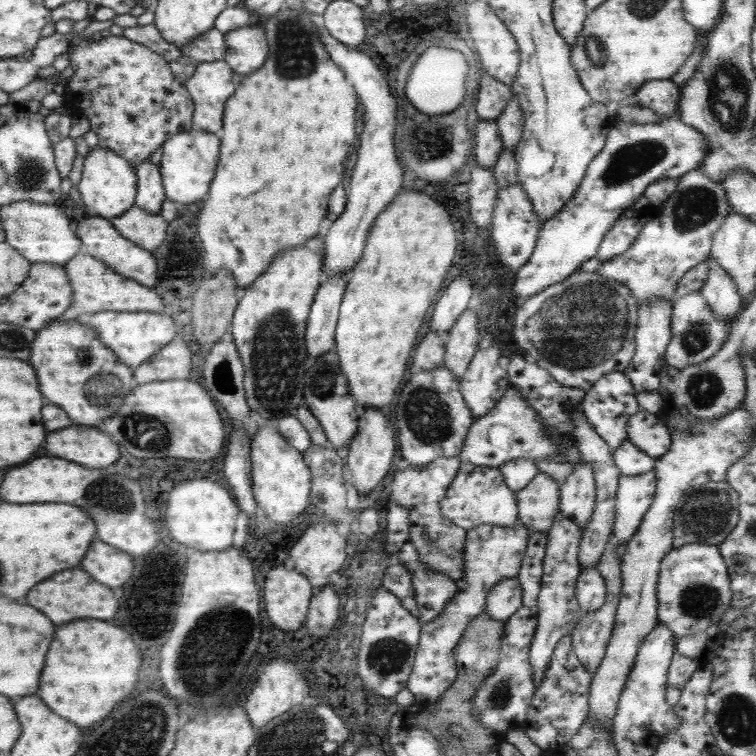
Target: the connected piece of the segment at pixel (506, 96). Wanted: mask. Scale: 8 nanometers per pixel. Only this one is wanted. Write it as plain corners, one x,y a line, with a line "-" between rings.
481,71
480,90
478,90
478,102
476,102
476,113
480,120
495,122
504,111
513,93
509,85
504,85

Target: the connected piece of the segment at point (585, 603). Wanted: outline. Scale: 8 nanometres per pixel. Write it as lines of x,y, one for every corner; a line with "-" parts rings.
597,565
581,570
575,586
575,598
582,610
595,612
604,604
607,591
605,582

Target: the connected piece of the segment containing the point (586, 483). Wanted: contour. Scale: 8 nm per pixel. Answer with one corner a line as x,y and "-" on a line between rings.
580,458
574,463
574,471
559,486
559,510
584,530
594,512
595,494
594,471

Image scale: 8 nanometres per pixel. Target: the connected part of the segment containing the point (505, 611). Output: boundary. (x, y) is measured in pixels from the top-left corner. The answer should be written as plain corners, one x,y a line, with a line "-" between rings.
517,576
493,584
486,596
485,612
494,620
508,620
521,607
523,591

